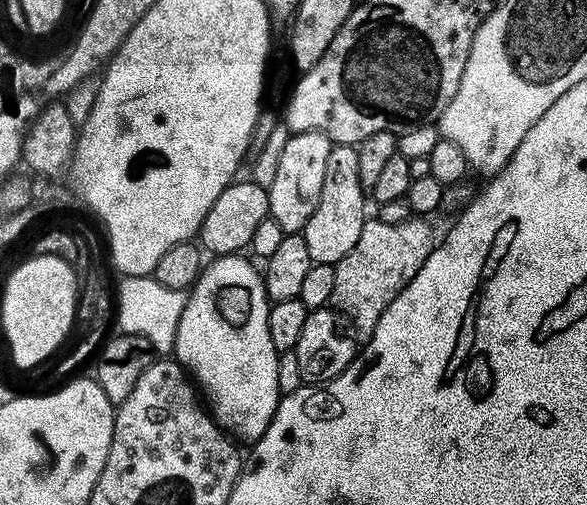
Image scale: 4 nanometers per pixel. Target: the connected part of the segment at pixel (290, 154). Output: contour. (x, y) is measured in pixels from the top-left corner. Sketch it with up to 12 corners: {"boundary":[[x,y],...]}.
{"boundary":[[290,134],[269,189],[269,215],[287,234],[319,208],[334,143]]}

